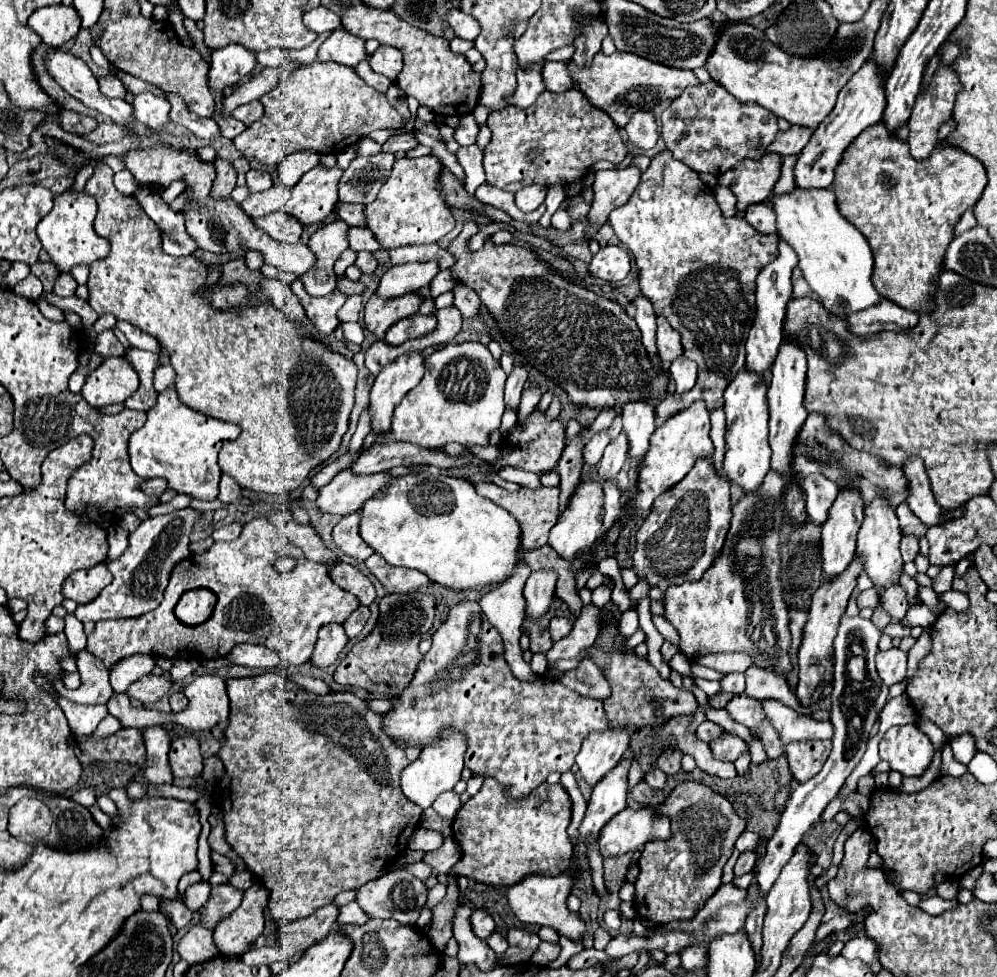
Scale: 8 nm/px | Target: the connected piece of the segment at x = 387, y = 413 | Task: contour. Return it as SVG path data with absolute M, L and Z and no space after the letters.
M421 351L405 353L387 367L383 367L383 371L375 377L375 383L371 387L369 411L373 431L391 427L393 407L397 407L397 403L405 397L405 393L411 391L421 381L423 371L425 371L425 357Z

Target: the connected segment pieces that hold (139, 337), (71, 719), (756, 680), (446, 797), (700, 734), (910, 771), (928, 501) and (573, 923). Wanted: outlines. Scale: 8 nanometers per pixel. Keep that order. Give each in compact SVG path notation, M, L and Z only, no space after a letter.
M118 321L116 327L126 336L132 347L155 353L155 355L157 355L157 365L167 365L167 363L169 363L167 355L161 353L161 346L154 337L125 321Z
M57 697L57 705L67 717L67 723L75 735L90 735L107 715L105 705L77 705L67 697Z
M753 665L751 669L745 671L745 677L747 677L745 693L749 697L759 699L759 701L777 699L777 701L781 701L783 705L795 709L801 715L811 715L811 713L817 710L831 710L831 702L828 699L823 699L819 704L814 704L813 707L801 707L797 695L789 689L785 677L777 675L773 671L767 671L767 669L761 669L761 667Z
M445 791L441 793L435 803L433 803L433 809L445 817L445 819L453 819L457 815L457 811L461 809L461 801L459 801L459 795L455 791Z
M705 721L705 723L701 723L701 725L695 729L695 735L697 735L697 739L709 743L709 739L715 739L721 731L723 731L723 729L721 729L719 725L715 725L715 723L711 723L711 721Z
M905 725L891 727L883 735L879 743L879 755L903 777L921 777L933 761L935 747L917 725Z
M909 457L903 463L903 471L905 471L905 479L907 479L907 489L909 489L909 497L907 497L909 509L929 527L943 523L941 507L933 499L929 479L925 475L925 467L923 467L921 459Z
M570 873L557 875L557 877L541 877L541 875L529 875L521 883L509 887L507 899L511 909L515 911L517 919L523 923L537 923L545 927L553 927L559 935L571 939L571 941L581 941L585 933L585 921L579 917L579 913L573 913L567 909L567 897L575 882L575 875Z

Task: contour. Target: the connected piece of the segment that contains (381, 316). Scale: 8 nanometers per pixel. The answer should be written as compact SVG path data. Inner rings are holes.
M407 293L393 299L373 295L365 305L365 325L377 339L383 339L385 331L393 323L415 315L423 301L425 297L421 297L419 293Z

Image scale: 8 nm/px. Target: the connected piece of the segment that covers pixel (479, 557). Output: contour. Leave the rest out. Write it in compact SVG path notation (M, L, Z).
M405 475L391 479L387 493L375 495L361 509L361 537L375 547L379 555L383 555L391 565L411 567L423 571L433 583L445 585L455 591L463 589L485 589L497 583L507 581L513 575L513 569L519 563L519 547L521 547L521 529L517 519L495 505L491 499L481 497L475 487L465 479L453 479L443 475Z

